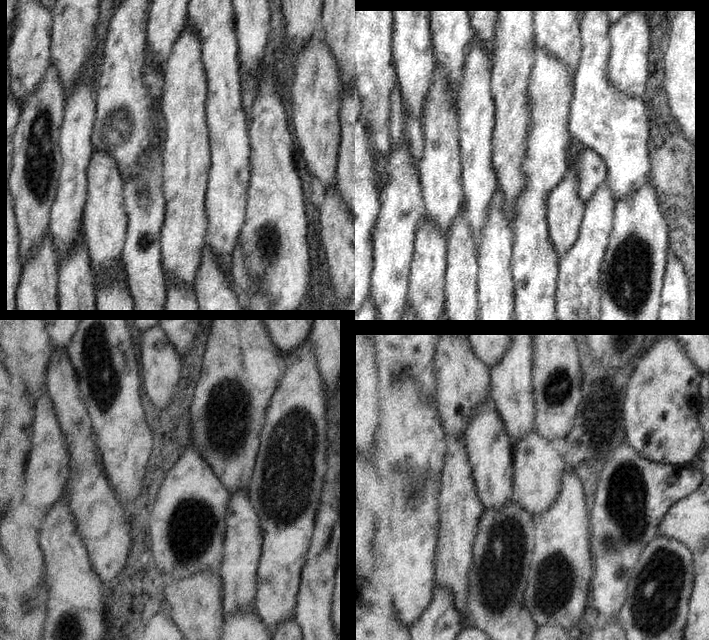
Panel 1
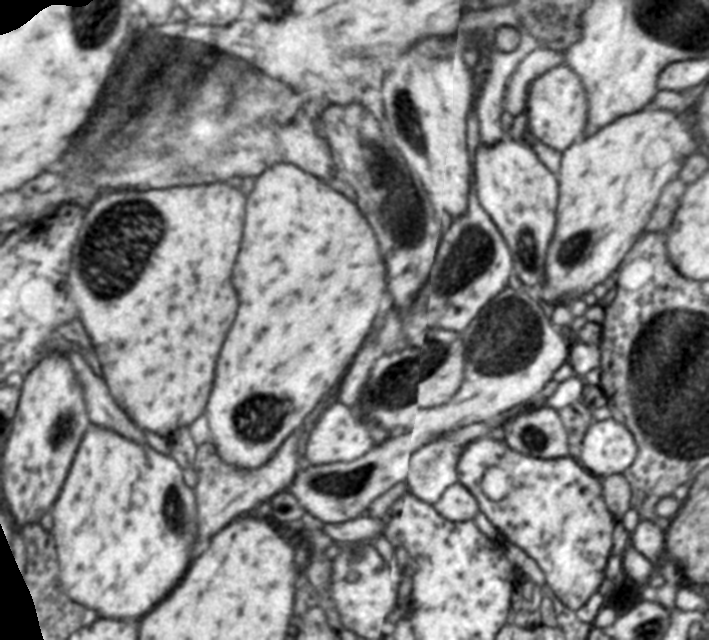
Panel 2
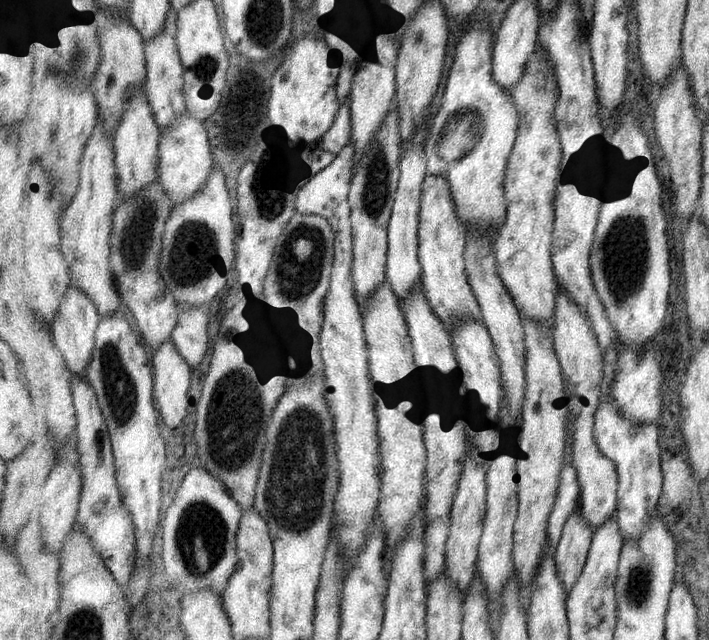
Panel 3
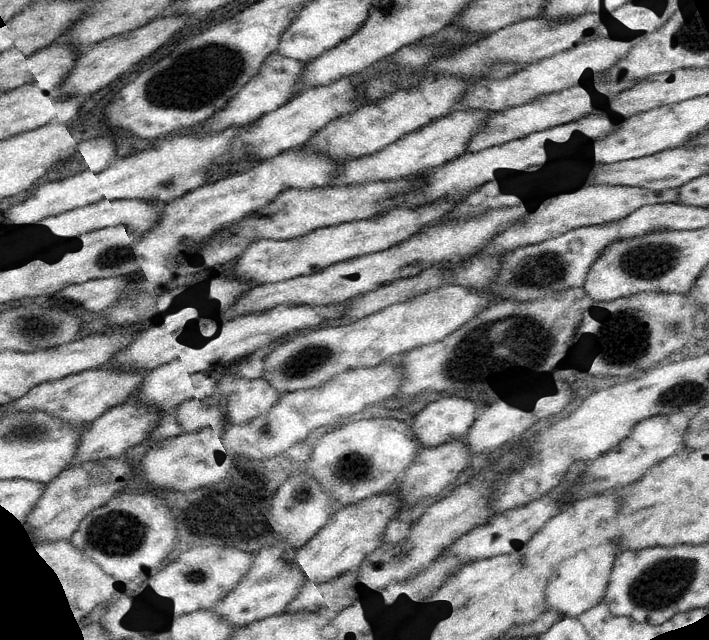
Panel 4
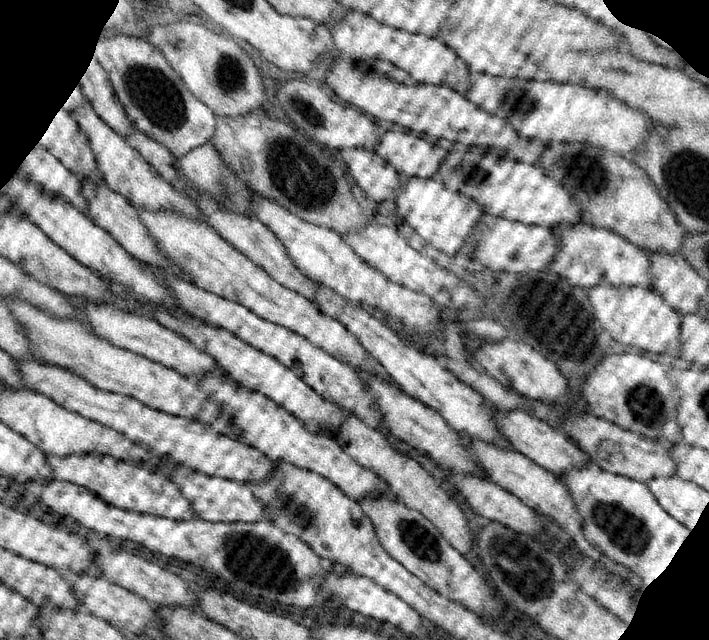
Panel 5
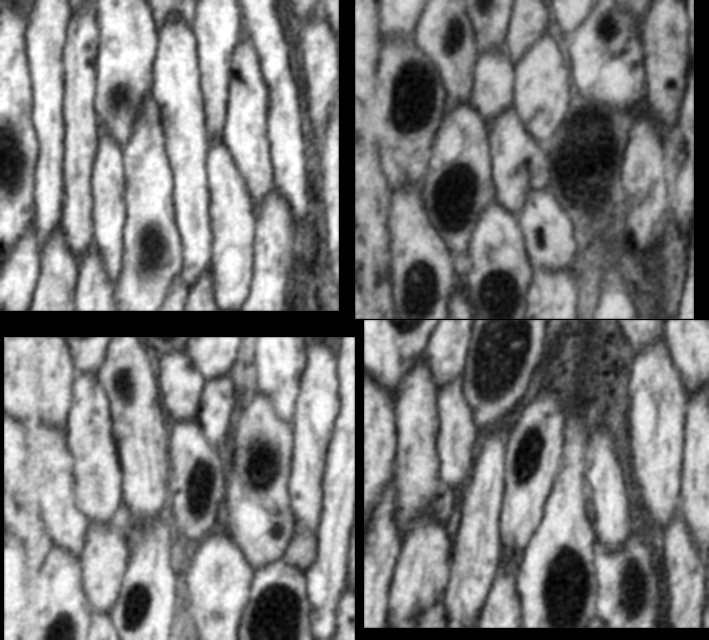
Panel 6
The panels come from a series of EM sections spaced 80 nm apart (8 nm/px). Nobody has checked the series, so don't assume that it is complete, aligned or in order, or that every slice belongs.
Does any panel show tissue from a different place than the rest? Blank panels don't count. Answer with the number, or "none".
2

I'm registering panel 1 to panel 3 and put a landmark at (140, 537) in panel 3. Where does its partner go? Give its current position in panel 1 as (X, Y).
(126, 534)

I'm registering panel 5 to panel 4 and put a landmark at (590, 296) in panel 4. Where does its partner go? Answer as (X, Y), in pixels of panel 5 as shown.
(220, 128)

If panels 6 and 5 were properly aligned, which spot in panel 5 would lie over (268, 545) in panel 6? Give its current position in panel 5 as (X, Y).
(221, 136)

